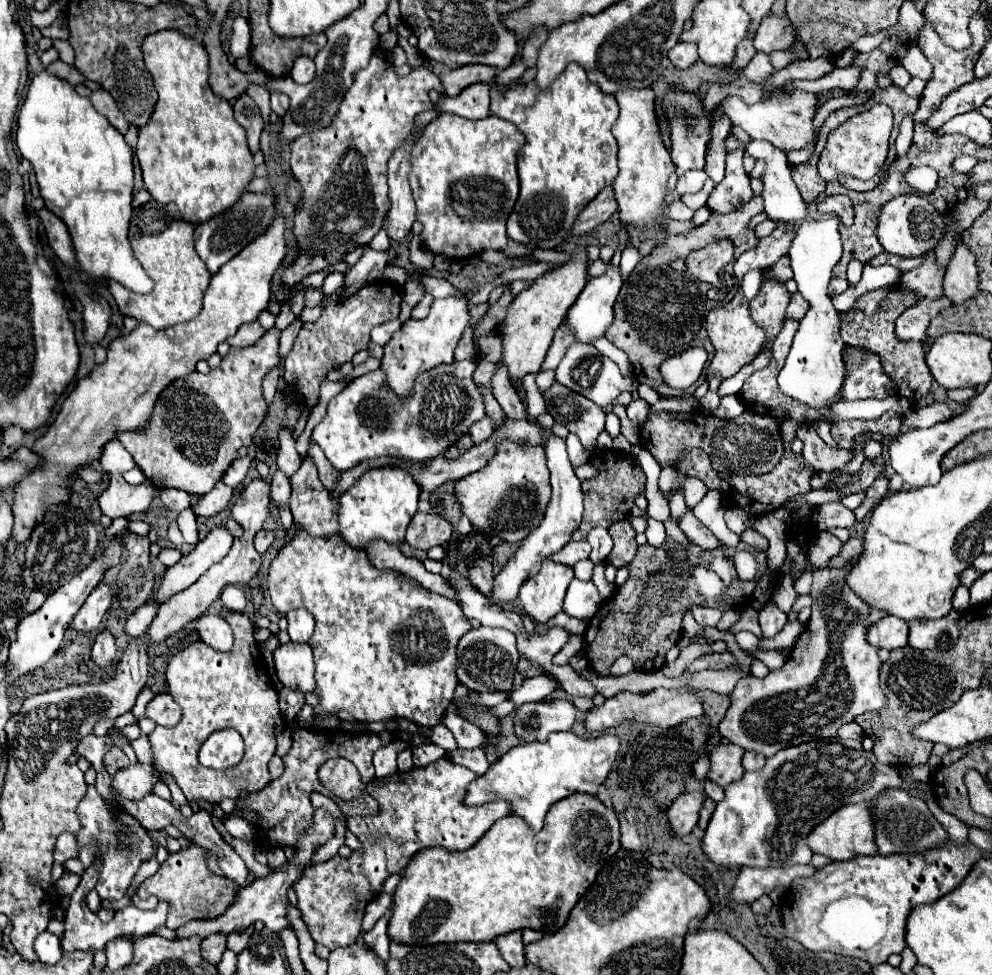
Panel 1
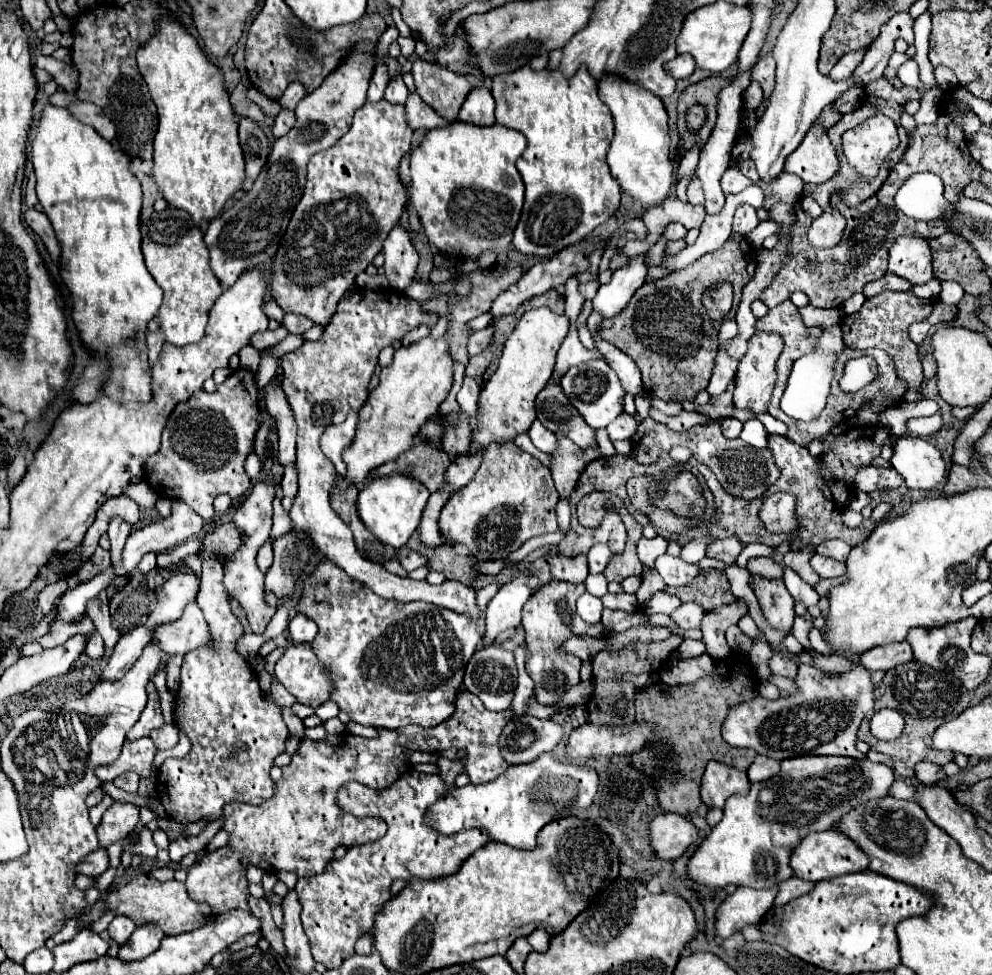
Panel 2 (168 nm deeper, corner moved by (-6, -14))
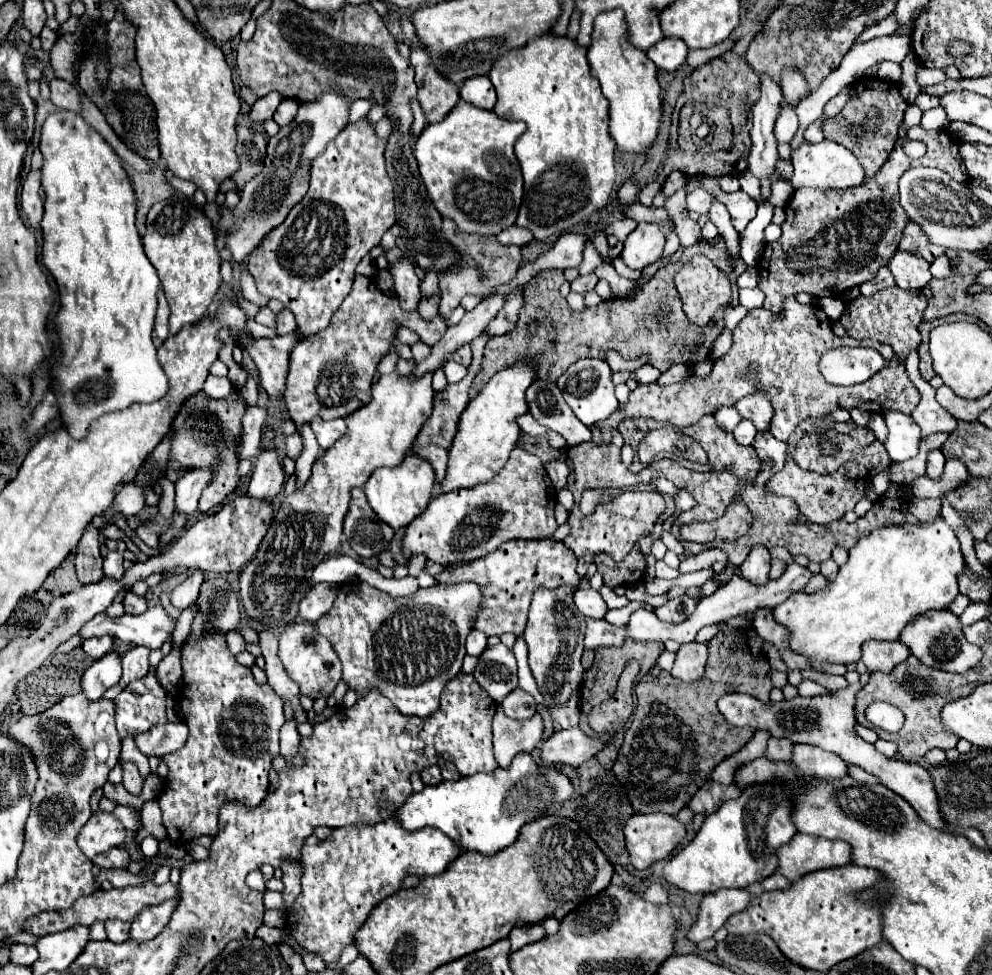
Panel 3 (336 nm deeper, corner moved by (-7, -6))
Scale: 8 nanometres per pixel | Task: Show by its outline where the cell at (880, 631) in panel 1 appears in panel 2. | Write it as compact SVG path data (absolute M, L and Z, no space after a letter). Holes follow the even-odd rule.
M907 640L903 642L891 642L887 646L875 646L867 652L861 654L859 662L863 666L867 666L871 672L877 672L877 670L891 670L899 664L905 664L905 662L911 662L913 660L913 650L909 646Z

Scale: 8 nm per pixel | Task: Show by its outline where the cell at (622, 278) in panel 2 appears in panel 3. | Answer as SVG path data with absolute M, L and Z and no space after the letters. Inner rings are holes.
M668 218L664 224L640 222L634 232L624 242L622 260L632 270L643 270L644 266L656 262L664 250L668 230L672 230L674 220Z

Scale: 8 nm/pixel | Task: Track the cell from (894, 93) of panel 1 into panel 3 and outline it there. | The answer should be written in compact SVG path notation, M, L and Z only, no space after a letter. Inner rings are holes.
M864 76L864 78L858 78L856 84L852 84L846 106L832 120L822 122L822 132L826 140L848 142L848 150L860 160L862 168L866 170L866 176L872 176L876 174L878 168L882 168L890 150L894 148L898 140L898 126L904 118L906 108L908 108L908 102L902 98L898 84ZM848 130L856 130L860 136L852 138Z

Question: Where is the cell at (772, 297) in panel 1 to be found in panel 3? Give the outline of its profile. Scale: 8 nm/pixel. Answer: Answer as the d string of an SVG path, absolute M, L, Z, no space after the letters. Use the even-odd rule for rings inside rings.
M756 390L748 398L738 400L734 408L740 412L742 420L750 420L758 432L768 432L774 410L772 410L772 404L768 402L768 398L762 390Z

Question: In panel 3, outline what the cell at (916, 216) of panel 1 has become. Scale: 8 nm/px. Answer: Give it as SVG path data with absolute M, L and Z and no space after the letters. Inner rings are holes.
M896 252L892 260L888 262L888 268L896 280L896 284L902 290L912 290L912 288L924 288L930 280L930 264L922 260L920 256L914 254L902 254Z

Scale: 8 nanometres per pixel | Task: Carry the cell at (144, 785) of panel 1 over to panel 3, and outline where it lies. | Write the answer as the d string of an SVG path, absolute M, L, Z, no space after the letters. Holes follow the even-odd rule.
M96 812L80 828L76 836L76 844L82 850L82 854L92 860L96 854L102 854L114 846L120 846L124 838L126 838L126 830L112 814Z

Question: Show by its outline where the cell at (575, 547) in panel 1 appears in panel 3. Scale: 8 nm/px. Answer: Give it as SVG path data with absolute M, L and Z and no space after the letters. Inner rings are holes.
M536 538L536 540L510 540L504 542L496 552L460 564L448 564L446 570L436 578L440 584L458 584L474 582L482 592L482 606L476 612L474 628L486 636L500 636L512 632L520 636L526 626L528 604L536 588L558 588L558 586L580 586L580 576L576 574L576 558L562 542L554 538Z

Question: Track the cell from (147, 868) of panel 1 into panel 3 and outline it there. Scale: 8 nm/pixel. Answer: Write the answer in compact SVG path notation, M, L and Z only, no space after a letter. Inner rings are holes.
M106 920L106 934L110 942L124 942L130 938L130 924L122 920Z

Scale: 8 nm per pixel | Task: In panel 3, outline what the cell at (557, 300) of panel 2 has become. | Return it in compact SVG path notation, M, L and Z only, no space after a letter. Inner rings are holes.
M720 236L714 238L714 240L700 240L698 244L686 248L682 252L682 258L676 264L662 266L654 274L654 278L648 284L644 284L642 290L636 292L636 296L632 300L622 300L622 298L604 300L598 308L584 308L582 312L572 310L568 306L566 298L560 294L560 286L564 282L564 272L562 270L542 270L536 278L532 278L524 286L524 308L526 310L522 308L516 330L512 330L510 334L504 334L504 336L494 336L486 344L486 356L484 356L480 372L476 374L476 378L472 382L470 398L474 398L476 392L496 372L500 372L502 368L516 364L520 360L534 362L536 378L556 382L560 378L560 374L564 374L564 370L574 360L586 358L586 348L588 348L590 340L594 342L594 346L598 346L600 356L606 350L616 350L626 360L634 360L640 354L650 354L650 364L656 366L660 372L666 372L672 364L696 364L700 360L706 360L708 354L710 354L710 344L722 332L722 316L714 316L715 319L710 324L706 324L704 328L688 322L686 314L682 312L682 302L680 302L676 288L674 288L674 282L672 282L672 278L678 272L678 268L682 266L682 262L696 256L696 254L704 254L706 258L710 258L714 262L714 266L718 270L724 270L724 274L728 274L728 280L730 280L730 286L732 286L732 297L729 305L732 307L739 305L739 287L736 278L742 274L746 264L744 264L744 260L728 262L728 252L726 252L724 240ZM528 306L534 306L538 316L548 316L550 322L552 322L552 328L556 328L556 338L550 346L548 346L548 332L540 332L534 338L526 336L526 326L532 320L532 312L528 312L530 310Z

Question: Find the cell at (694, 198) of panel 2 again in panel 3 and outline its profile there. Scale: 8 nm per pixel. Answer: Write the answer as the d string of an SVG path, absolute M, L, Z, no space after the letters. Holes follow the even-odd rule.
M702 188L694 190L694 192L688 196L688 210L690 210L690 212L708 214L710 204L712 204L712 196L710 196L708 192L704 192Z

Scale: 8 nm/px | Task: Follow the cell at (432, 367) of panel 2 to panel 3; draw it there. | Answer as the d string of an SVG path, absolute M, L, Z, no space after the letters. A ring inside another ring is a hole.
M392 372L392 374L382 376L376 384L372 384L372 402L368 406L362 406L360 410L356 410L356 414L350 414L348 418L344 418L348 426L344 438L340 438L340 442L328 448L314 462L312 474L302 488L282 498L280 510L276 512L274 522L268 534L264 536L260 550L256 552L256 558L252 558L252 562L248 562L240 570L240 598L242 598L244 612L250 620L256 620L268 630L284 628L286 624L296 620L298 602L304 598L304 594L310 588L314 568L328 554L340 550L342 546L342 522L350 506L352 488L364 486L376 468L382 468L382 466L394 468L404 460L406 452L416 440L416 434L420 432L422 424L428 420L432 412L432 398L434 398L432 374L422 376L420 380L414 380L412 376L398 376L396 372Z

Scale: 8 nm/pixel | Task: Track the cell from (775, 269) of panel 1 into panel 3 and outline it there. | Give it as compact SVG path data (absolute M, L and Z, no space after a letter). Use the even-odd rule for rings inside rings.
M914 126L908 130L910 140L926 144L926 154L918 160L910 160L902 152L900 140L890 152L886 164L862 186L852 190L794 190L784 212L786 222L782 224L782 236L776 242L764 246L758 262L758 288L764 292L764 308L780 312L788 296L808 292L816 298L832 296L848 288L860 286L862 282L876 276L880 266L886 266L896 252L896 242L904 230L908 216L896 196L896 184L900 176L914 166L940 168L948 172L956 182L966 182L970 176L964 170L962 158L958 156L958 144L952 144L944 130L924 130Z

